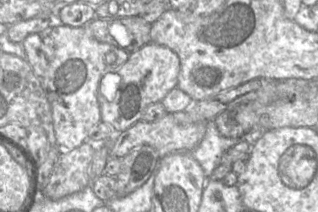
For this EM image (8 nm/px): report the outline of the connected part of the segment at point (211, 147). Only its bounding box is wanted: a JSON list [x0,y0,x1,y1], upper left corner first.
[190,120,241,178]

